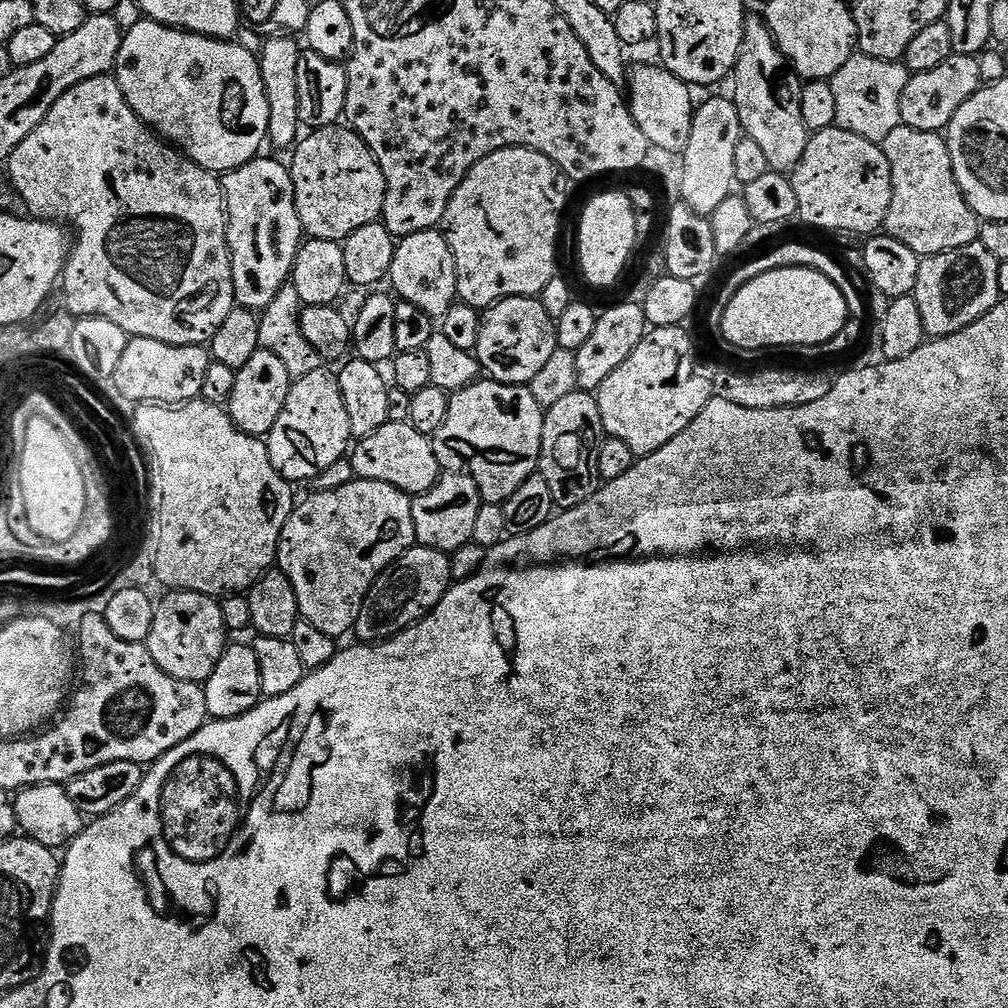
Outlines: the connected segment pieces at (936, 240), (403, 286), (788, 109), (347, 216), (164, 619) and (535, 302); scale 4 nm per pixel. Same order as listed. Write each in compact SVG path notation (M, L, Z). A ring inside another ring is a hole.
M901 126L890 130L890 134L882 142L882 147L890 162L890 178L892 179L890 210L886 214L883 227L887 235L898 238L898 242L910 246L910 250L917 252L921 258L958 250L962 246L979 241L982 221L966 202L954 178L948 142L941 133L923 132Z
M439 230L403 237L397 243L394 262L388 275L393 288L391 291L400 300L418 306L418 310L426 310L426 314L430 314L433 318L444 317L446 310L450 310L450 306L457 303L454 254L450 254L450 246L444 233Z
M745 15L744 37L736 59L736 109L744 136L754 138L766 153L766 162L774 172L791 173L802 158L810 139L802 118L802 81L786 63L763 15Z
M347 126L318 128L307 135L295 145L290 159L300 224L311 239L343 242L354 230L383 217L386 178L382 166L363 138Z
M172 590L167 595L164 601L156 604L154 626L150 626L146 647L154 662L158 662L170 678L203 685L210 674L214 674L214 666L218 666L230 640L222 610L213 597L203 596L200 592Z
M511 296L493 304L481 315L474 355L481 369L500 384L528 386L557 349L556 322L546 314L539 299Z

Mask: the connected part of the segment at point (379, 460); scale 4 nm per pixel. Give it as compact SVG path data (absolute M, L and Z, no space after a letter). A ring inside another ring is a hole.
M407 422L383 424L374 434L359 441L351 449L350 459L353 477L361 480L386 482L390 486L408 493L413 498L424 492L429 492L442 475L442 469L434 454L431 439L418 434L418 430L414 430L414 426Z

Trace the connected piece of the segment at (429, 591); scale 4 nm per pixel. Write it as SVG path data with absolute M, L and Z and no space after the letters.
M419 546L403 552L366 594L354 629L355 639L366 644L379 644L430 615L453 583L448 558L447 552Z

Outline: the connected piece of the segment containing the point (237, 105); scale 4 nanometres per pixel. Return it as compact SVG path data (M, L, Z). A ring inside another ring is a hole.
M141 18L138 26L125 31L114 69L118 86L137 116L189 160L217 174L233 172L246 162L257 159L259 152L256 151L265 147L268 138L270 110L257 53L232 43L236 42L200 36L183 28Z

